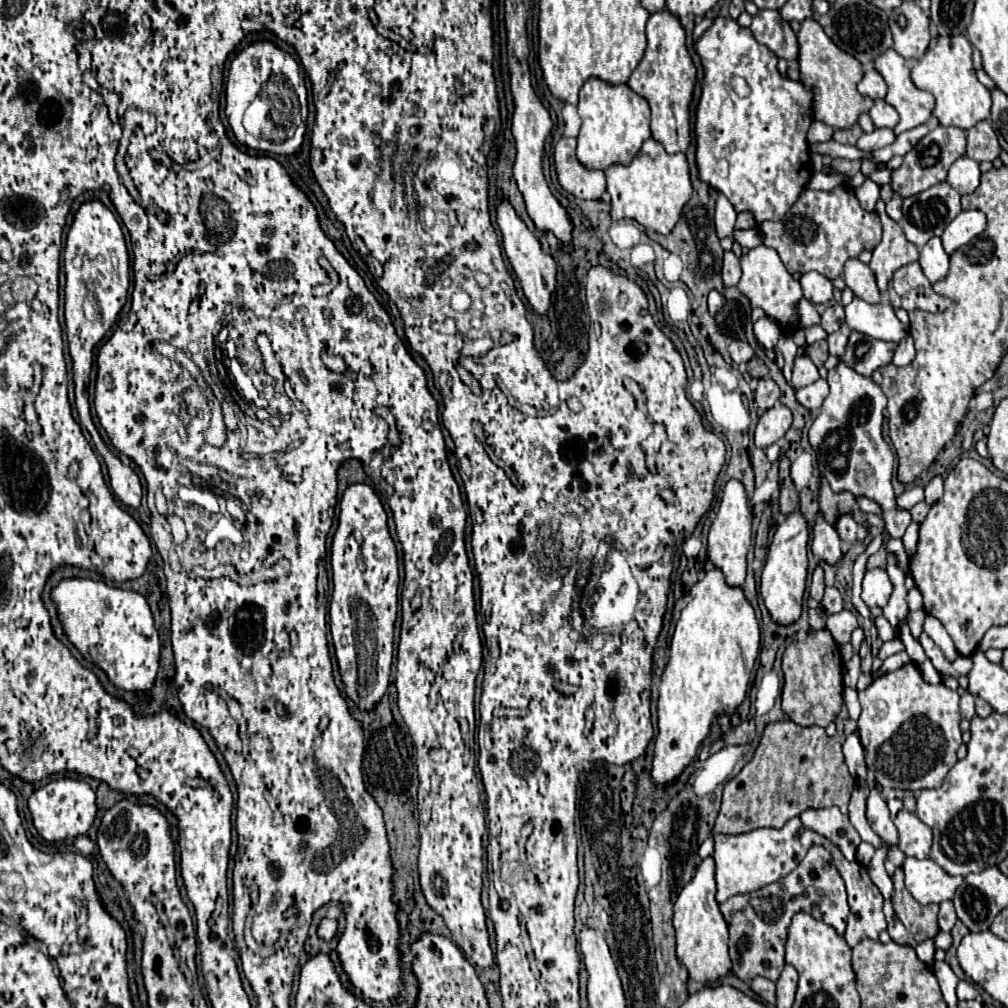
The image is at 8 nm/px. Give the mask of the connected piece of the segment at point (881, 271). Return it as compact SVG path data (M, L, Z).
M877 210L883 222L883 240L875 246L873 258L869 262L871 270L877 276L877 286L885 292L887 282L891 280L893 272L913 260L919 258L917 248L903 236L903 230L897 222L893 222L883 210Z

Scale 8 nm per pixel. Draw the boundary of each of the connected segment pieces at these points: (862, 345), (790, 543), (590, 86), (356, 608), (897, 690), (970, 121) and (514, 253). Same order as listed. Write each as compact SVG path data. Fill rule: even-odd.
M851 332L849 344L845 354L841 356L847 366L857 370L863 376L871 376L873 370L885 366L891 362L893 352L897 348L897 342L883 342L875 340L861 332Z
M793 512L785 516L785 520L779 524L773 542L769 544L765 568L761 574L761 598L765 602L765 608L775 624L791 626L799 620L801 608L803 608L803 594L805 594L805 580L807 580L807 522L801 516L801 512Z
M589 78L579 92L581 132L577 144L577 160L591 170L607 170L611 164L629 164L641 144L651 138L649 104L637 96L627 84L609 86L599 78Z
M351 484L341 498L339 524L331 548L333 596L329 628L347 696L361 708L375 706L387 690L393 660L393 624L397 616L399 560L379 494L369 484Z
M909 662L895 672L887 672L875 678L867 690L859 692L859 702L859 738L865 750L867 768L873 772L877 784L883 790L901 788L911 792L941 786L945 774L957 762L957 748L961 746L959 694L947 688L943 682L927 684L919 672L919 666L915 662Z
M939 36L937 46L929 48L925 56L913 66L911 80L919 90L927 90L935 96L933 116L941 126L957 126L963 130L973 128L977 122L991 116L991 94L977 80L971 62L971 44L965 36Z
M501 198L497 204L497 224L503 236L503 248L505 254L513 266L513 272L517 274L517 278L521 280L521 288L523 294L527 296L529 304L535 308L535 312L539 314L547 314L549 304L551 304L551 292L555 290L555 274L557 274L557 266L555 260L543 252L541 242L537 240L537 236L525 226L525 222L515 214L511 202L507 198Z

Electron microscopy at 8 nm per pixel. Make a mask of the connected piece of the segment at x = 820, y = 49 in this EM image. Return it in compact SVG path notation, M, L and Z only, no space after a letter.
M807 18L801 24L797 40L799 40L801 82L815 88L813 116L829 124L831 128L851 128L857 122L857 116L873 106L871 98L865 98L857 92L857 84L863 78L863 66L851 54L835 46L833 40L823 32L823 28L813 18Z

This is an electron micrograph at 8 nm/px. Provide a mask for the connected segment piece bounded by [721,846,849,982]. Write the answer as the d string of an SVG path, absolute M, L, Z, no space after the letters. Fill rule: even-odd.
M813 846L799 866L783 880L767 884L755 892L739 894L721 904L721 914L729 926L729 956L733 960L733 974L743 982L751 982L757 976L777 980L785 960L783 944L787 926L797 910L809 912L813 918L833 926L841 936L845 932L849 906L843 886L843 878L833 866L831 854L823 846Z

